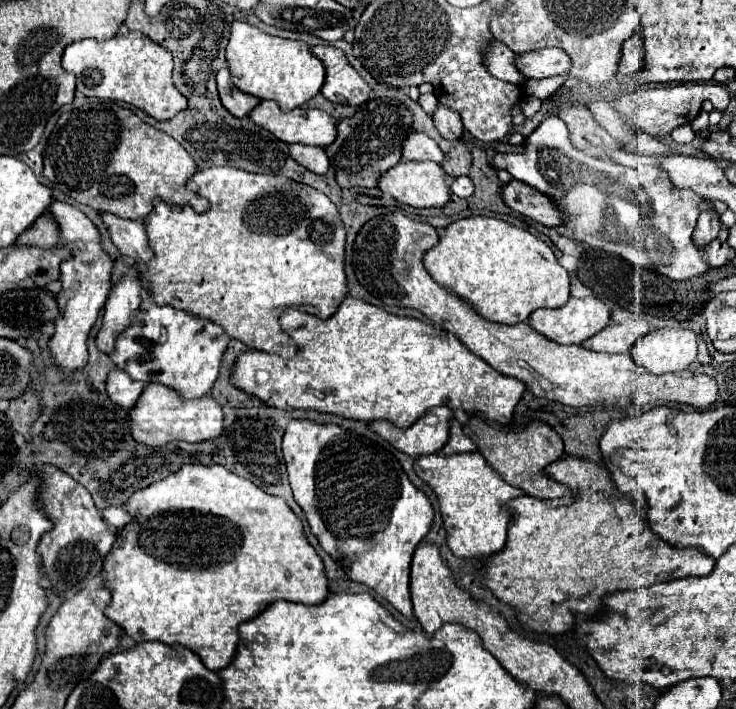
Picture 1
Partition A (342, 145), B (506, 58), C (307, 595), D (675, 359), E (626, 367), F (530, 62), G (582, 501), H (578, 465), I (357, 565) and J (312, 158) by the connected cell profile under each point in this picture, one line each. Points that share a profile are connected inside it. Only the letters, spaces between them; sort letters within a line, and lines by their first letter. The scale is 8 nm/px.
A
B
C
D
E
F
G H
I
J

